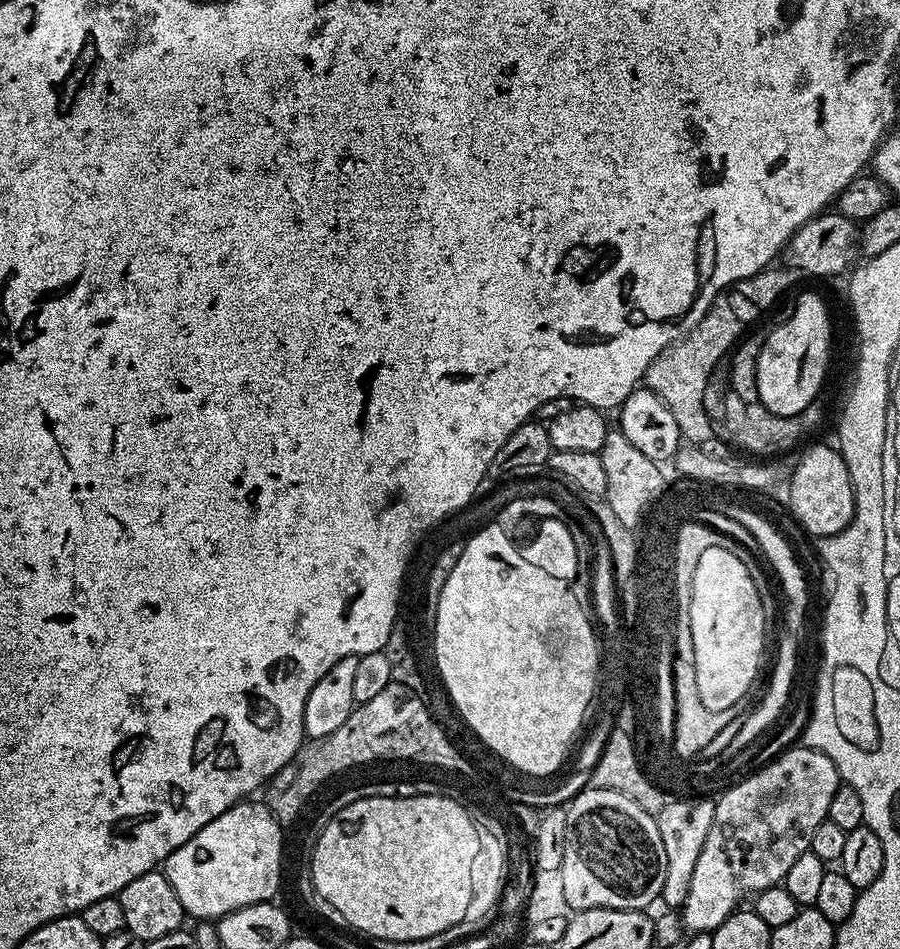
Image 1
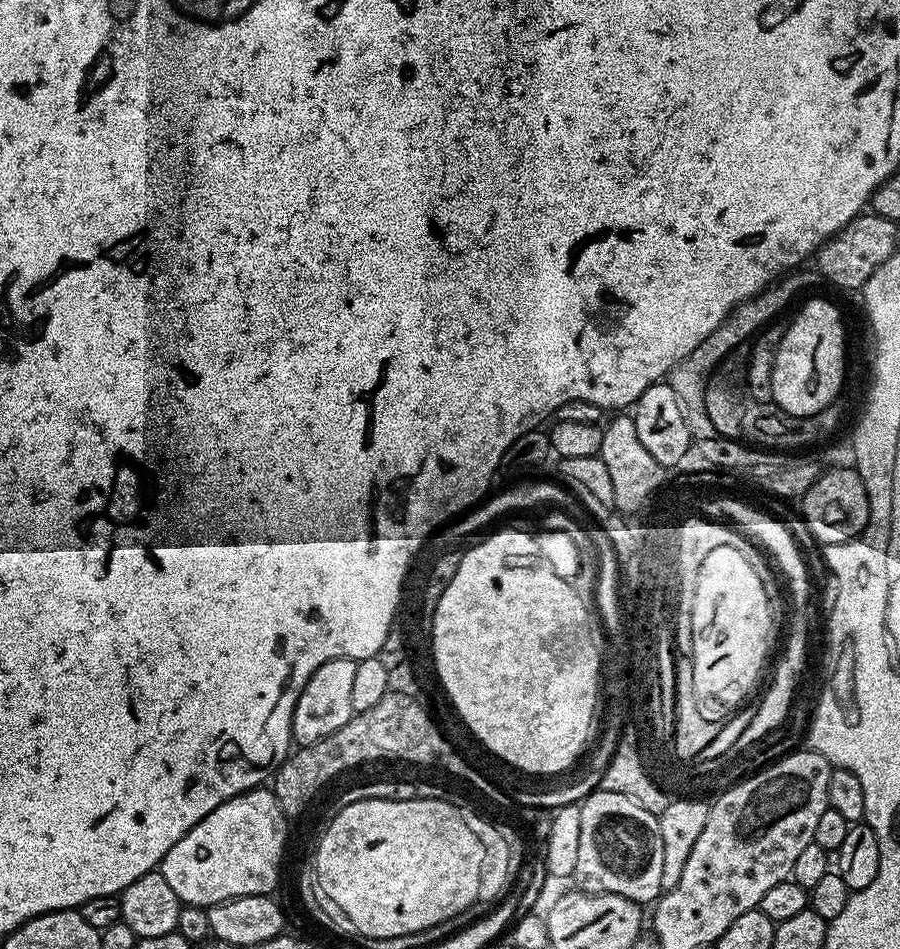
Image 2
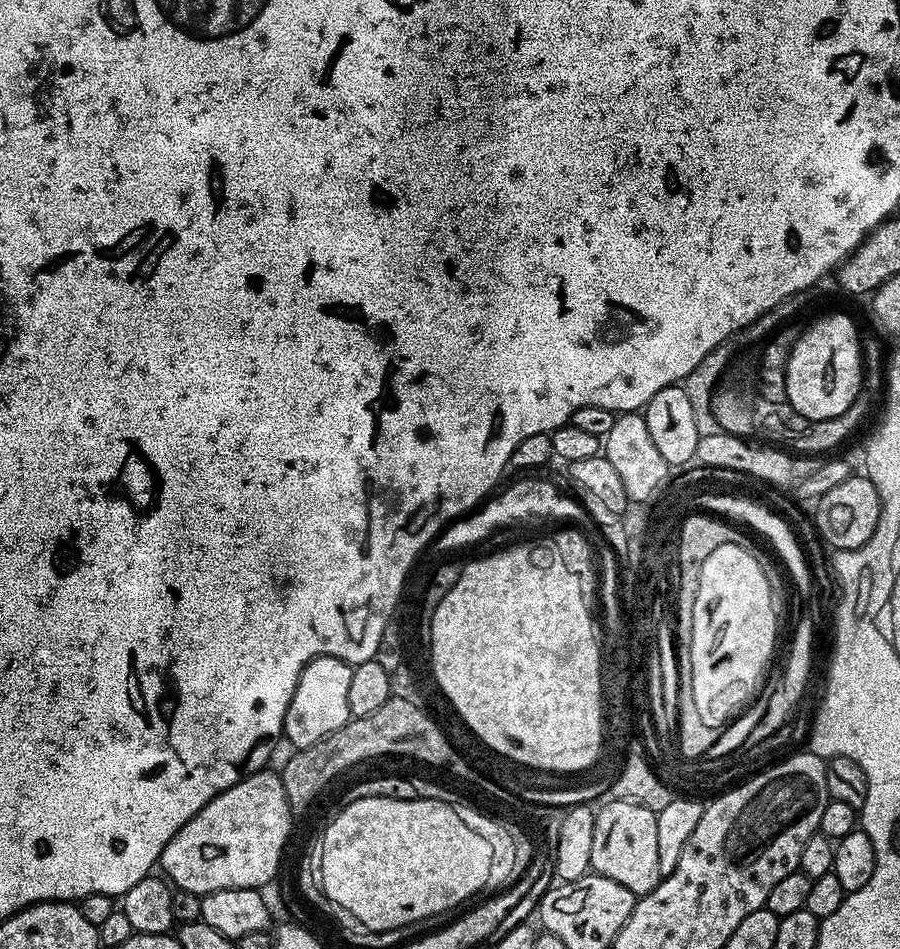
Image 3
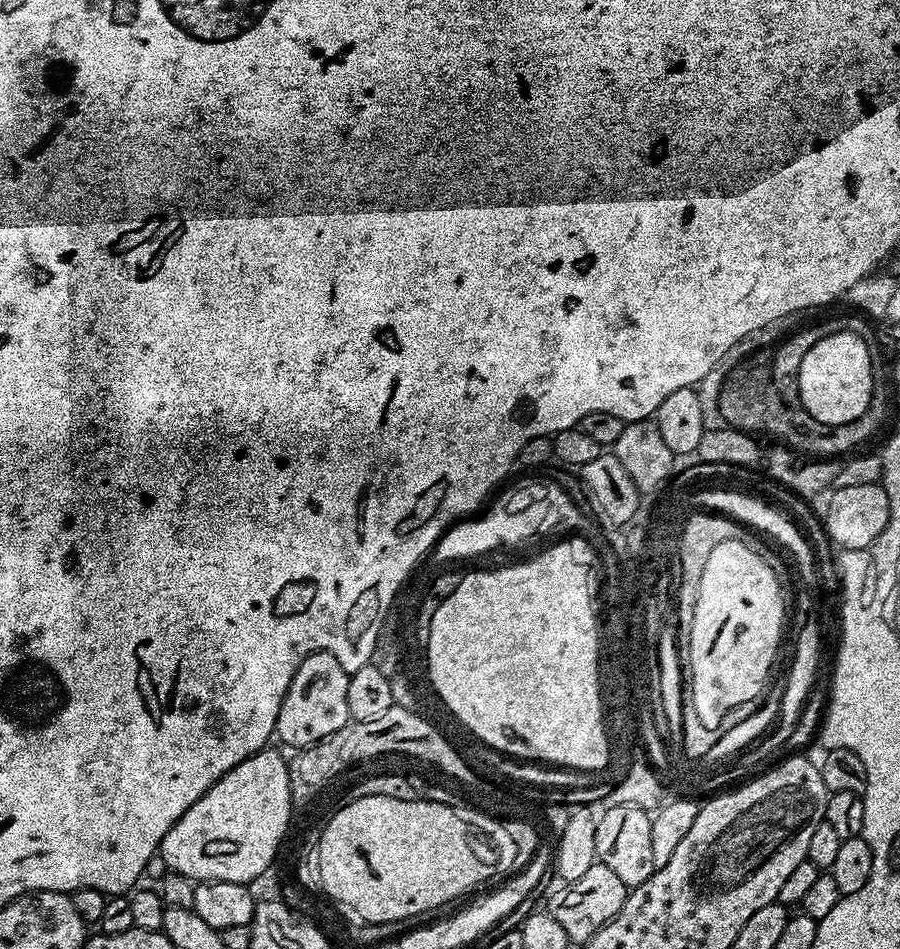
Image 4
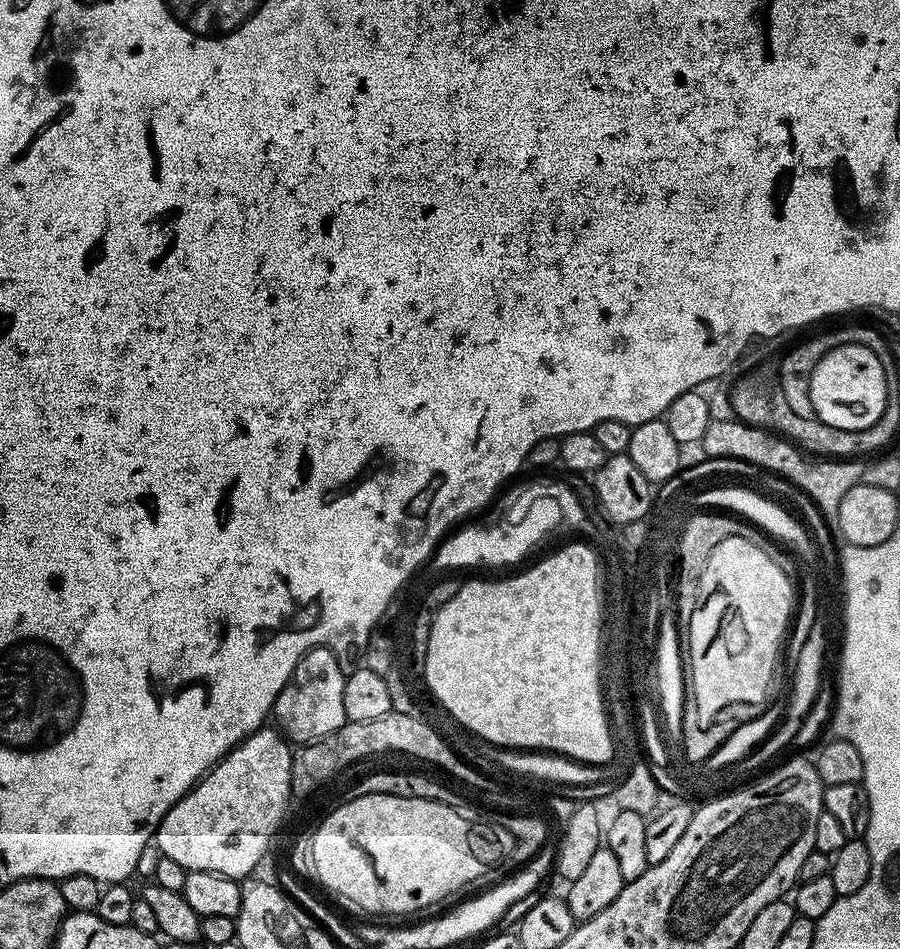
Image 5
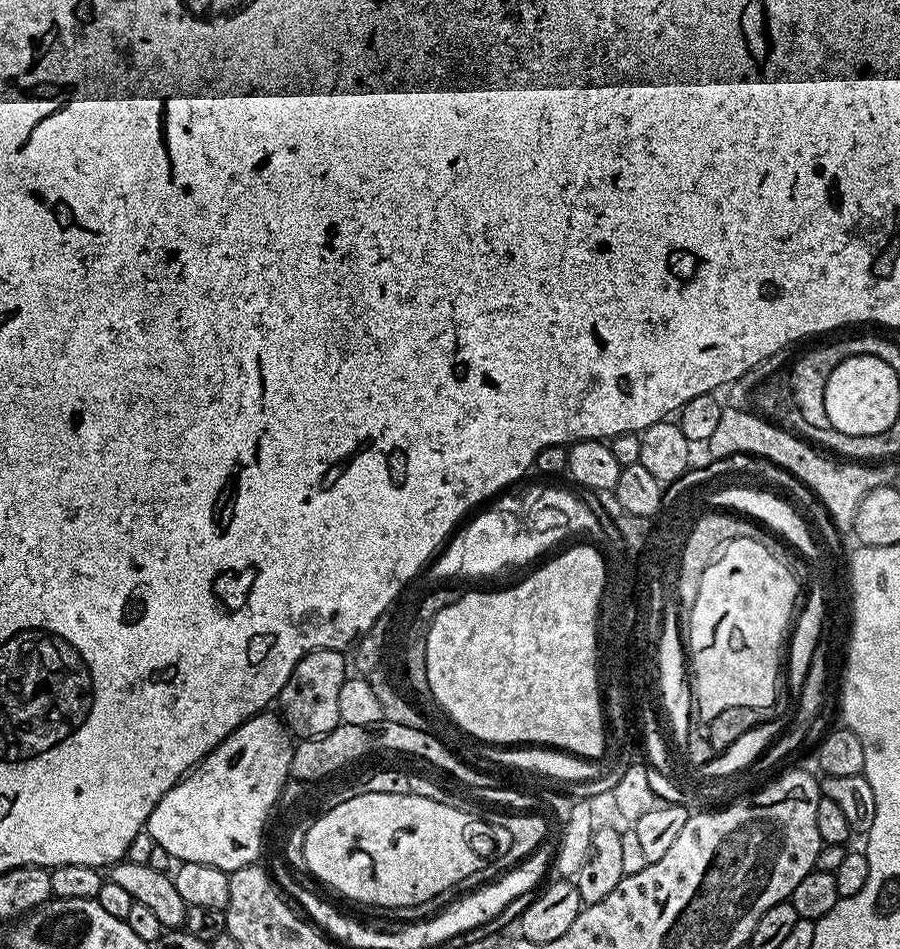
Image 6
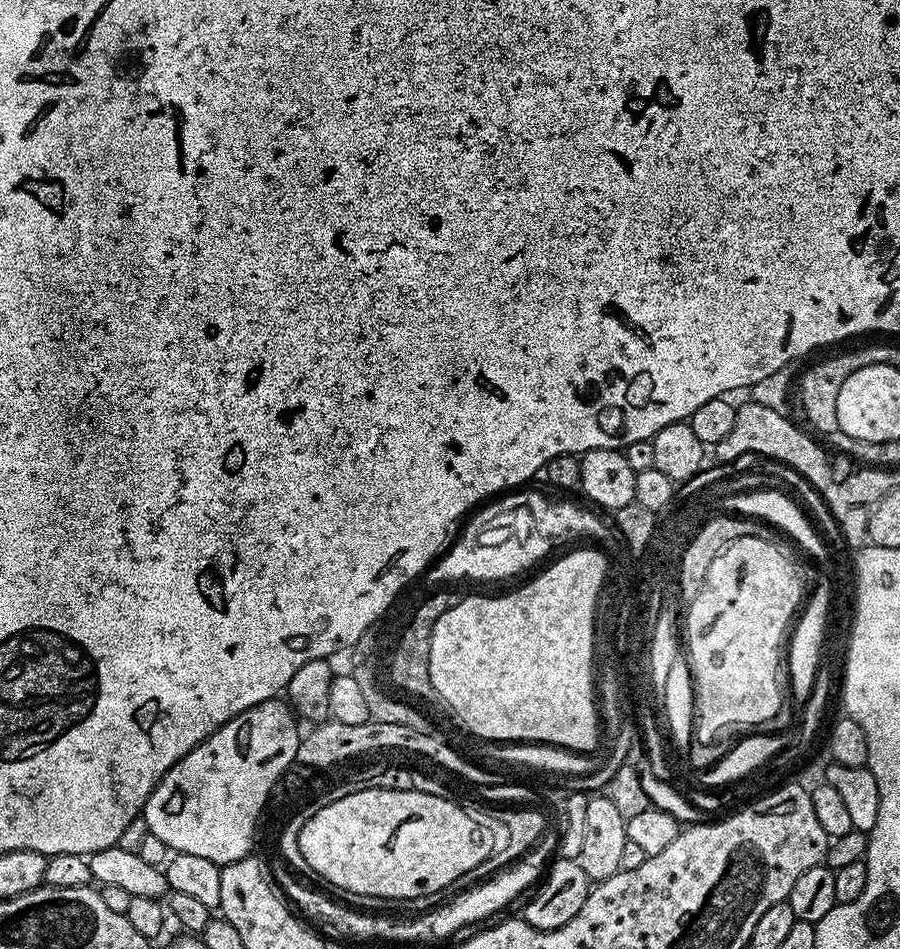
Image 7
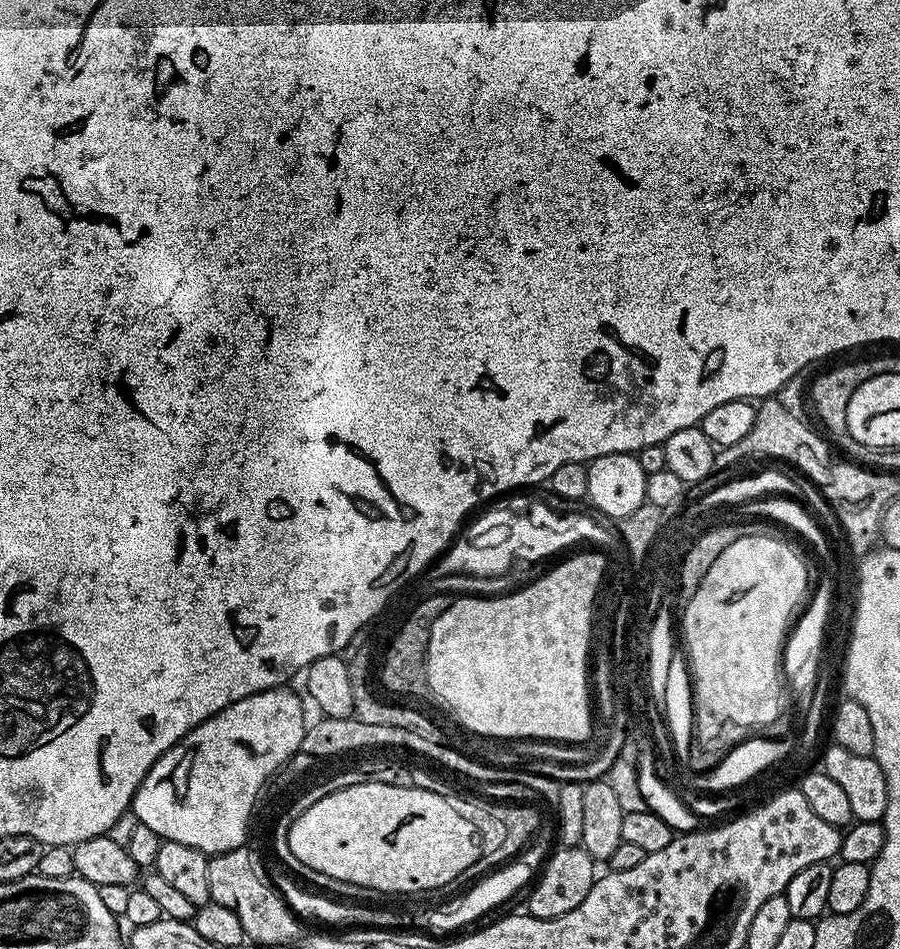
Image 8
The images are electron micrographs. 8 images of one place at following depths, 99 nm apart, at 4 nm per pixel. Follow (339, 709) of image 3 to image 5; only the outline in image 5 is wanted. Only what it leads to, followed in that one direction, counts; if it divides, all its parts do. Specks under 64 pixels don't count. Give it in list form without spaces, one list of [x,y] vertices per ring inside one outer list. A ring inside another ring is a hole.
[[[311,648],[298,666],[294,666],[294,674],[290,674],[282,694],[278,694],[274,709],[279,731],[293,745],[313,744],[334,734],[346,723],[346,706],[342,702],[345,675],[339,658],[329,648]]]

